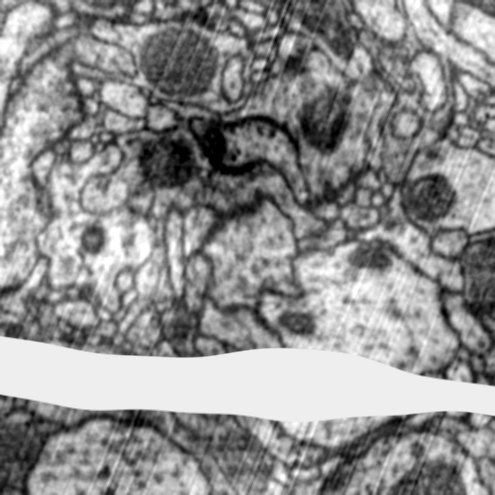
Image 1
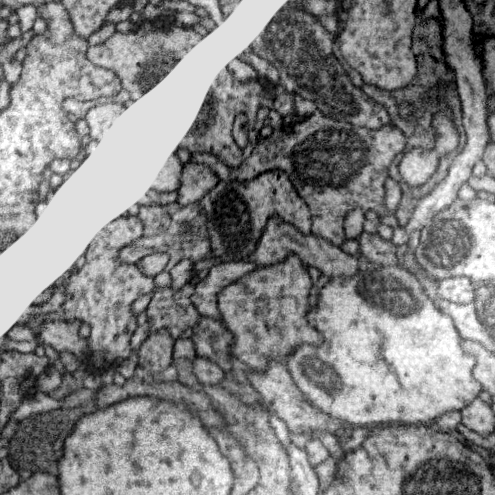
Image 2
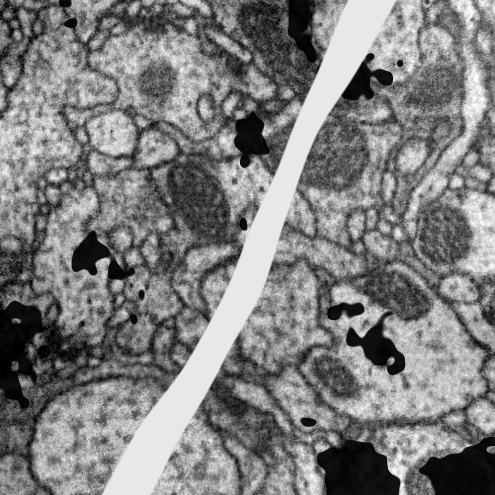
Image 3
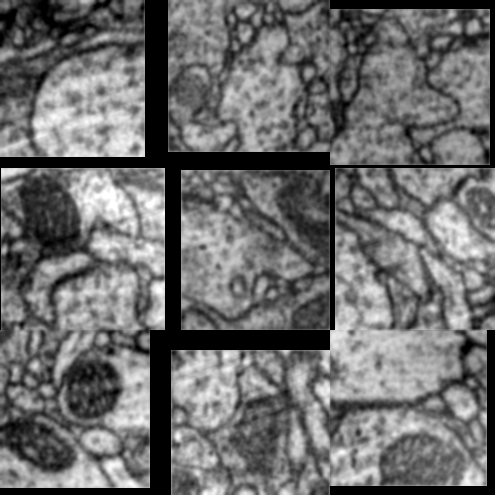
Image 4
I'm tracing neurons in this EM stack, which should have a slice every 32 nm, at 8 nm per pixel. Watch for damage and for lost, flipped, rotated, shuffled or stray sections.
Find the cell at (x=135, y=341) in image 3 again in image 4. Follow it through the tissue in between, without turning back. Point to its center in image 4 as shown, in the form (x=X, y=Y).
(x=128, y=2)

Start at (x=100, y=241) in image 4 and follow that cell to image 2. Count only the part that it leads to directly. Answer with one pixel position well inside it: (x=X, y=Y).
(x=277, y=240)

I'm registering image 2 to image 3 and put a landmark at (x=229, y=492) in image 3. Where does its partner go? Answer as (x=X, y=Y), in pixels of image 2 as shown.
(x=224, y=494)

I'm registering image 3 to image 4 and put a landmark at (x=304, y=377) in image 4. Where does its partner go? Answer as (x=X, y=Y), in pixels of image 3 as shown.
(x=487, y=39)

